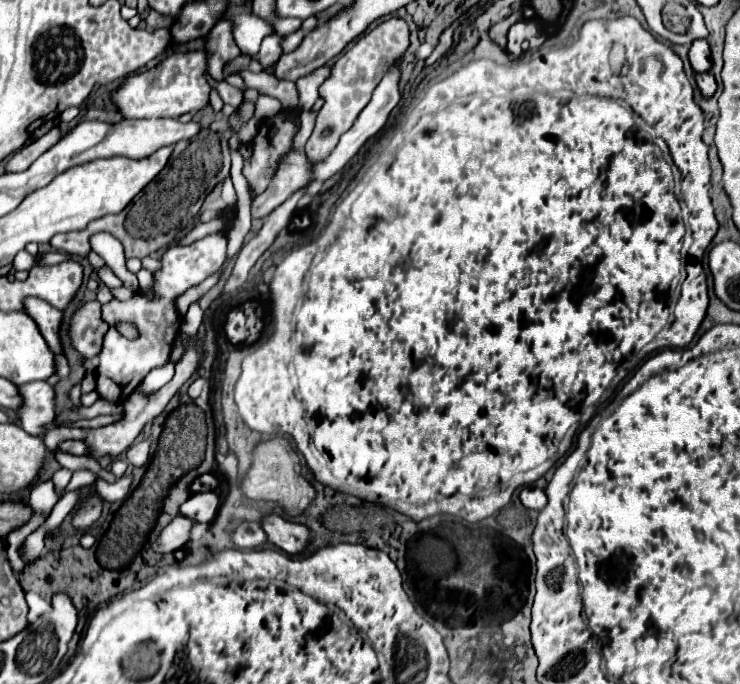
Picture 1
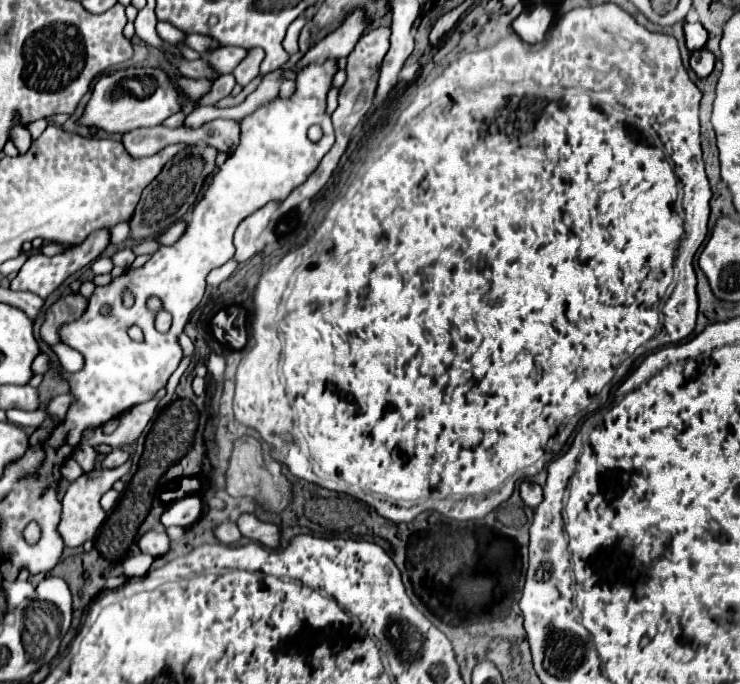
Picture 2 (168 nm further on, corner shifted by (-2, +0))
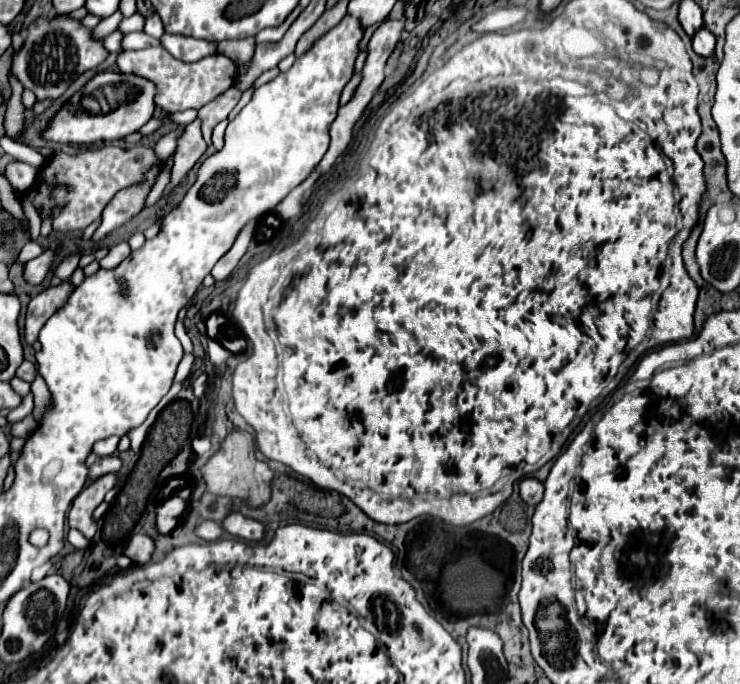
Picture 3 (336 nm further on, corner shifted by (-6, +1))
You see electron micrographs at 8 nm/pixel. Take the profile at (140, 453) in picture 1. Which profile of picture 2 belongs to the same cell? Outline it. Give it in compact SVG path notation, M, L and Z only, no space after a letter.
M114 448L114 450L104 458L102 466L104 466L104 468L116 468L116 466L126 464L130 458L132 458L130 452L126 452L126 450L122 450L122 448Z

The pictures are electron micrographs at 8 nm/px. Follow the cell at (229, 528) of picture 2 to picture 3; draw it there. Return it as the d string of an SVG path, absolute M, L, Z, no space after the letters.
M202 521L202 523L196 527L194 533L196 533L200 539L204 539L204 541L216 541L216 539L220 539L220 537L224 535L220 523L216 523L216 521Z

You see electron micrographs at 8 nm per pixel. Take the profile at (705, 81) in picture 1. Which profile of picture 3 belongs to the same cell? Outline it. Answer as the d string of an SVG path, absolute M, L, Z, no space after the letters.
M700 27L698 33L692 37L692 47L702 57L708 57L714 53L714 43L716 43L716 39L706 27Z

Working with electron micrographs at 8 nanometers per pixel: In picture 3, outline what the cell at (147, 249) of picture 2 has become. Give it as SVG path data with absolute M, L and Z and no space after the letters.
M118 243L118 245L110 247L110 249L108 249L108 255L106 255L104 259L100 259L98 263L100 263L100 267L110 269L110 267L116 267L116 265L118 265L122 259L126 259L128 255L130 255L128 243Z

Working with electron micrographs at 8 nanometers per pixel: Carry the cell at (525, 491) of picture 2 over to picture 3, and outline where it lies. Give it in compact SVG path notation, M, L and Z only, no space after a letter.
M528 477L520 483L520 497L524 503L528 505L538 505L542 501L542 495L544 495L544 485L542 481L534 479L534 477Z

